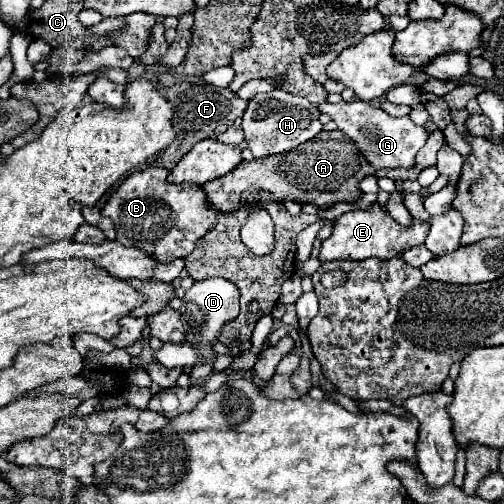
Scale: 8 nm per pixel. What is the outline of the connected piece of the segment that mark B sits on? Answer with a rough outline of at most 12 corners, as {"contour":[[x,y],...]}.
{"contour":[[132,173],[102,215],[160,263],[216,223],[200,185]]}

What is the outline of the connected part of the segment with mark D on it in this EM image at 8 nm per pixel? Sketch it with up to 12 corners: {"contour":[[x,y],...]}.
{"contour":[[218,277],[182,297],[182,321],[210,357],[222,325],[238,311],[238,289]]}

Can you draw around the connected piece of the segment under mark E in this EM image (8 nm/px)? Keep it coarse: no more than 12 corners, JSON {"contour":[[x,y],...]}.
{"contour":[[378,203],[344,213],[318,259],[392,259],[430,223],[400,227]]}

